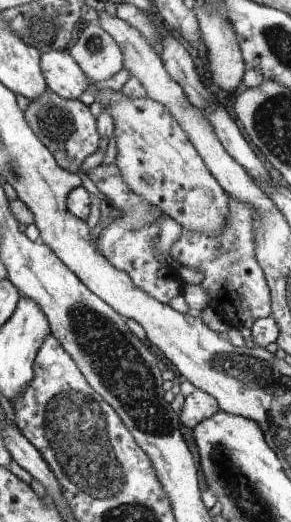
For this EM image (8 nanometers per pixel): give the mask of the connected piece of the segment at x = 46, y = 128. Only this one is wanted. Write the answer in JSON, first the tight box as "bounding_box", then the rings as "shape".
{"bounding_box":[24,89,100,173],"shape":[[[47,89],[38,99],[30,101],[24,112],[28,124],[32,124],[32,132],[36,132],[36,137],[40,136],[40,140],[44,140],[52,152],[56,152],[56,160],[60,160],[60,164],[64,164],[63,170],[70,173],[82,170],[84,160],[98,150],[100,136],[96,132],[96,120],[88,108],[80,102],[80,98],[64,99]]]}

